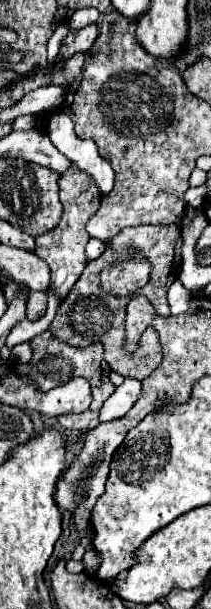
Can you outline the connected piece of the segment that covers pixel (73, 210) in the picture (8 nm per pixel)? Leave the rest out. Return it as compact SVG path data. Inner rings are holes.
M75 164L63 176L59 176L59 188L61 188L61 204L63 204L61 222L57 224L57 228L49 230L49 234L41 234L35 238L35 242L37 242L35 254L41 256L51 268L49 292L55 294L59 300L63 300L69 294L69 290L73 288L73 284L79 280L79 276L87 264L85 244L89 240L89 234L85 230L85 224L87 224L89 216L93 216L97 212L101 192L93 184L91 176L81 172Z

